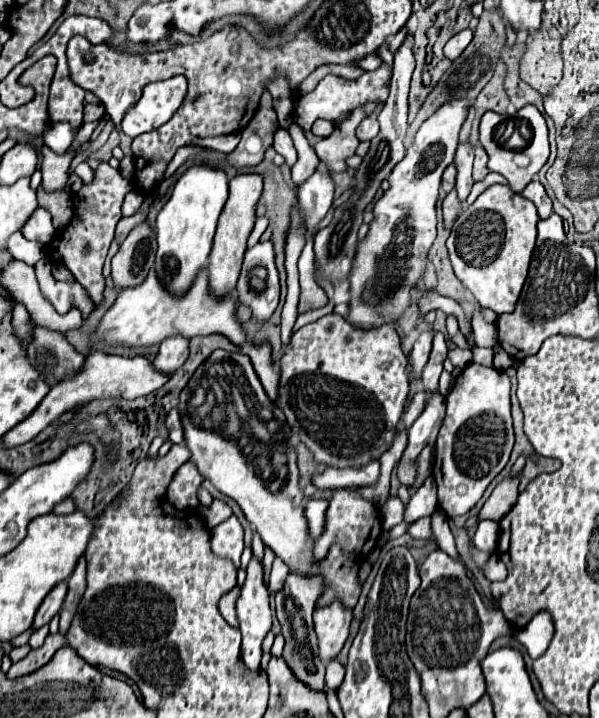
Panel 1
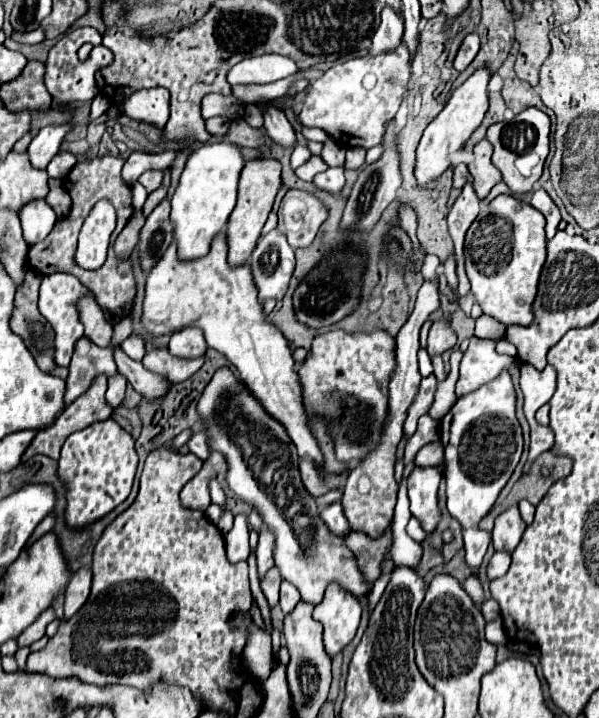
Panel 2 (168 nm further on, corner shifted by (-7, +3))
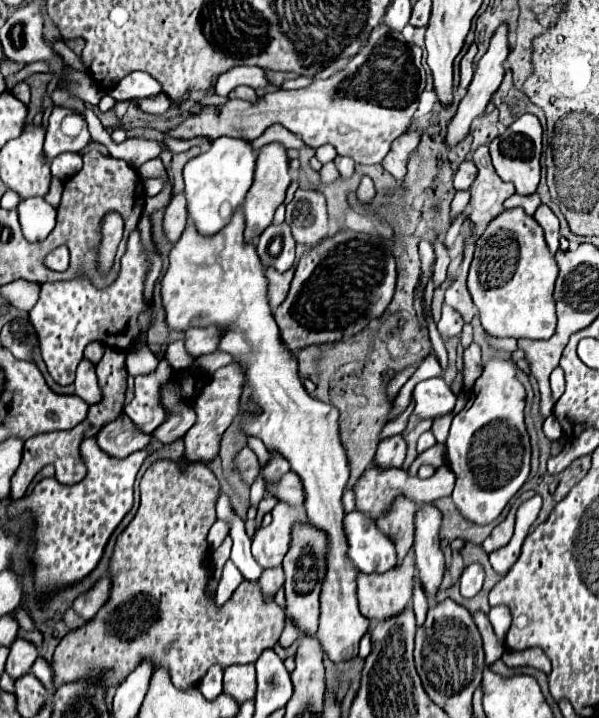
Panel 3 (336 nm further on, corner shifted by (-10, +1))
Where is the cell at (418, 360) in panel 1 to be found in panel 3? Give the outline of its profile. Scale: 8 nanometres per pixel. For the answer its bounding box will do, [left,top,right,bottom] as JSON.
[438,304,464,340]

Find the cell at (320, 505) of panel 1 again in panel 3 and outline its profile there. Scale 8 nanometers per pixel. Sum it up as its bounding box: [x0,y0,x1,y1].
[346,512,396,572]

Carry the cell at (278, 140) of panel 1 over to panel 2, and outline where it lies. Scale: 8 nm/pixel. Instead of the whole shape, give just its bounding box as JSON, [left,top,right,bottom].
[265,106,297,148]

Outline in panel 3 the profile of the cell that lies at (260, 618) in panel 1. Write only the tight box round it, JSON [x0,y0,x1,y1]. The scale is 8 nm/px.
[252,502,306,568]

